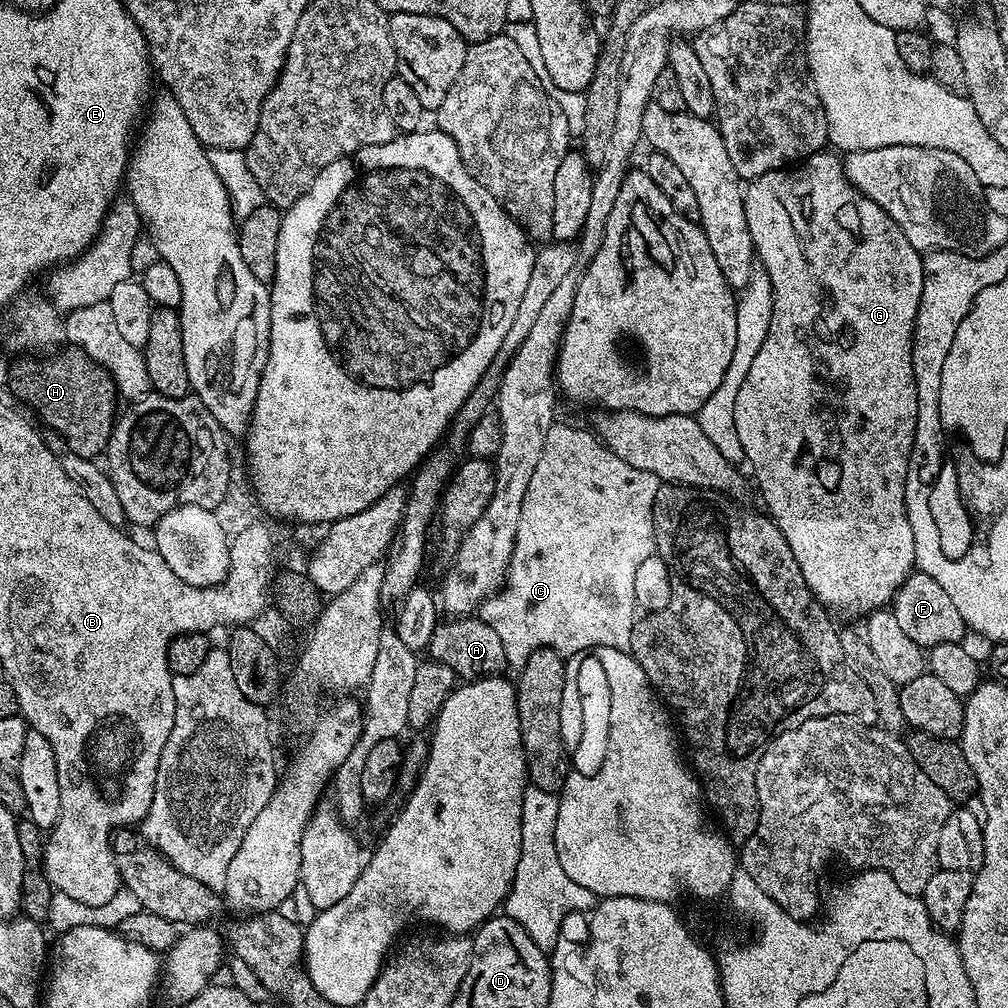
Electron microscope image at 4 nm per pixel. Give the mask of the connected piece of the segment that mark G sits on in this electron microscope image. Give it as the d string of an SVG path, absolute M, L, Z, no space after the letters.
M832 150L815 152L813 156L809 156L807 160L797 163L795 166L779 168L776 172L767 172L751 180L744 188L744 209L746 210L746 226L752 235L753 244L756 245L756 255L759 263L764 263L761 264L762 270L770 278L772 293L774 294L774 310L770 318L770 330L766 334L766 342L762 342L762 350L758 350L758 355L754 357L754 363L750 366L746 378L742 378L742 387L738 390L738 399L734 402L734 426L738 426L738 442L742 442L744 459L749 465L752 463L752 472L756 475L756 484L760 487L760 496L764 499L765 506L763 505L763 507L766 509L767 515L771 516L772 521L778 526L778 530L782 530L786 542L790 542L790 551L794 553L794 559L798 562L798 570L802 570L802 578L806 578L806 586L812 591L813 596L821 604L832 610L835 610L835 608L857 608L862 614L868 614L873 610L887 609L895 598L896 592L902 586L902 582L906 582L906 578L911 576L916 568L914 530L910 530L910 522L906 514L906 478L908 477L908 459L914 446L916 423L918 422L918 390L916 389L916 379L912 373L912 335L914 334L914 326L916 325L918 308L922 298L924 261L921 253L916 252L914 246L910 246L910 242L906 238L906 234L902 234L898 222L894 222L894 218L890 218L890 214L886 214L886 210L882 210L882 206L878 206L878 202L874 202L866 194L859 192L844 177L843 159Z

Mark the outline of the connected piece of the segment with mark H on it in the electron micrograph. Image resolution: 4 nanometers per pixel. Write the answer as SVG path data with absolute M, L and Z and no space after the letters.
M70 346L45 356L48 356L45 360L20 358L16 365L11 365L10 385L13 394L25 400L49 424L47 427L61 436L65 449L84 457L98 457L99 452L101 455L108 447L114 421L118 416L118 393L112 375L86 376L84 363L88 357L72 356Z

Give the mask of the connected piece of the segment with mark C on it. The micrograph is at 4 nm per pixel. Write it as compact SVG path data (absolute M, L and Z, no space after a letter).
M561 422L554 423L548 430L545 435L545 448L542 450L538 466L534 468L525 500L522 502L517 538L513 544L512 561L509 562L506 583L499 591L493 592L488 599L481 601L478 609L479 619L485 620L490 630L494 630L494 634L498 634L498 639L502 641L502 654L506 654L508 668L512 670L524 668L526 658L530 658L530 654L534 654L534 650L539 648L552 648L565 658L575 656L576 653L592 647L613 648L623 652L632 651L632 625L638 616L634 578L638 566L646 558L650 558L656 550L652 511L654 498L662 482L654 474L646 470L638 470L630 466L630 462L622 462L618 454L611 452L589 429L588 432L584 428L575 428L572 424L561 424Z

